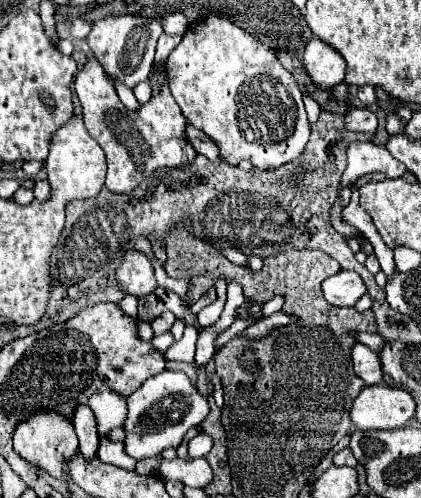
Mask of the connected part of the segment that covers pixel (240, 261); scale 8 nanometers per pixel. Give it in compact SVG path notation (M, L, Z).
M223 247L221 253L233 264L246 266L248 256L240 252L240 250L236 250L236 248Z

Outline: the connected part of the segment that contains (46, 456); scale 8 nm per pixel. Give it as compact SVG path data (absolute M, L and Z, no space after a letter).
M38 412L36 416L24 420L24 424L18 424L14 432L14 450L30 466L48 472L52 478L70 480L68 460L74 458L78 452L78 438L76 438L72 422L56 416L56 412L48 412L48 414Z

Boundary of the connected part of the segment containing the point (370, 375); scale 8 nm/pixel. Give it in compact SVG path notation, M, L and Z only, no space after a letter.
M354 344L350 350L350 356L352 356L352 366L354 366L356 376L360 376L366 386L382 382L380 360L378 360L376 352L372 352L364 344Z

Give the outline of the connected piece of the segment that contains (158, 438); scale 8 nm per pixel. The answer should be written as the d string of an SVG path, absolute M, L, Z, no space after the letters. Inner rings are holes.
M164 370L158 376L148 378L140 388L136 388L128 398L128 416L124 420L124 450L132 458L160 456L166 448L178 448L184 440L188 428L200 424L208 416L208 402L198 394L190 384L190 378L184 372Z

